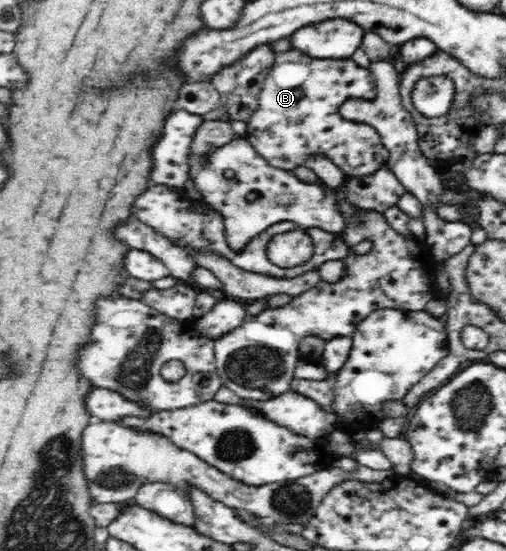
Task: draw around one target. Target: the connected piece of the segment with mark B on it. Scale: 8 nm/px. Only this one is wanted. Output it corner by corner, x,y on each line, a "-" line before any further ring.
293,49
279,52
274,64
268,69
262,85
256,107
251,119
246,122
245,137
249,144
257,150
257,154
271,167
292,171
305,163
309,155
326,155
343,173
353,175
372,174
378,167
387,164
389,152
381,144
381,136
371,125
363,122
345,120
339,114
339,105
349,98
362,98
373,101
378,94
377,79
368,68
359,67
352,58
349,59
311,59
309,55
301,55
301,51

